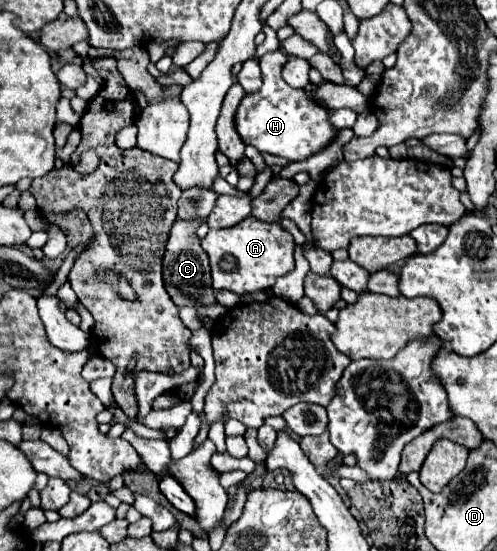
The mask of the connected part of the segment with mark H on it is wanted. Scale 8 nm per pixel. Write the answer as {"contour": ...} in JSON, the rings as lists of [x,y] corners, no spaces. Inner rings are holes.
{"contour":[[[280,49],[260,57],[264,83],[258,93],[246,95],[240,103],[236,113],[236,131],[246,145],[252,145],[262,153],[278,155],[288,161],[304,161],[328,147],[336,139],[338,129],[330,123],[332,109],[318,105],[304,93],[304,89],[294,89],[282,79],[284,63],[286,55]]]}

